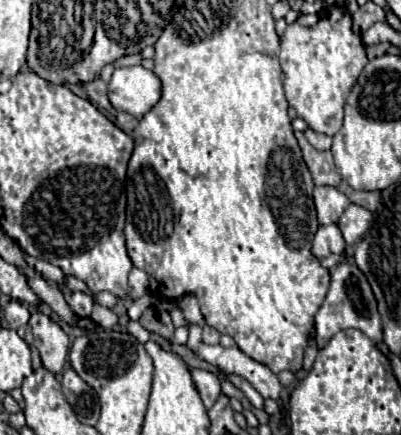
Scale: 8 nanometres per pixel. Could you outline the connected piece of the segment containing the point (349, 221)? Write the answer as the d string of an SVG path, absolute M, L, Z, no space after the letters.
M351 204L343 212L343 216L339 218L339 228L343 232L345 242L347 244L357 242L367 232L367 228L371 224L371 218L373 218L373 214L367 208L363 208L359 204Z

